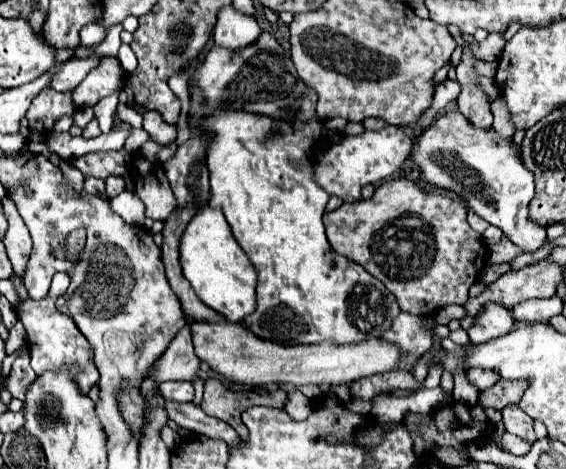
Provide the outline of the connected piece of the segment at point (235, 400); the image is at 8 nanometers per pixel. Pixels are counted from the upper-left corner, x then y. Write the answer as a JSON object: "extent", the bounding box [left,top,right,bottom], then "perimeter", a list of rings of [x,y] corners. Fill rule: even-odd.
{"extent":[202,379,288,439],"perimeter":[[[206,379],[204,383],[204,401],[202,411],[210,417],[226,421],[230,427],[238,431],[242,439],[248,437],[248,429],[240,419],[240,413],[254,405],[266,405],[284,409],[284,403],[288,401],[288,395],[282,389],[272,389],[270,395],[256,395],[252,389],[244,389],[242,393],[234,393],[226,389],[218,379]]]}

